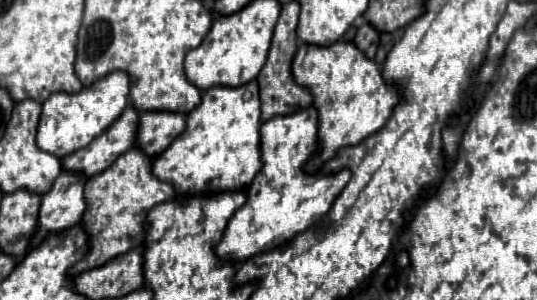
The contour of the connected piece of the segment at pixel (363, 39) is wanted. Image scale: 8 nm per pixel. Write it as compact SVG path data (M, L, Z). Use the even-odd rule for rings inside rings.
M364 24L364 26L358 28L354 44L356 44L358 50L362 50L362 54L366 58L374 58L376 46L378 46L378 32L370 24Z

